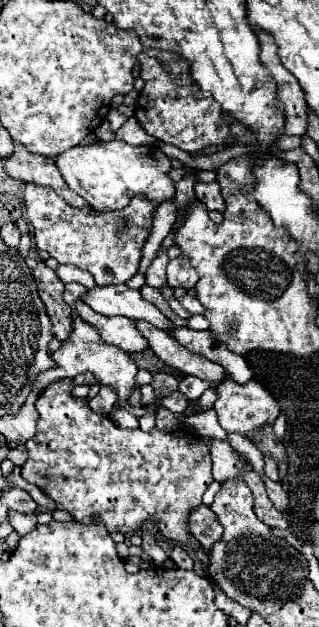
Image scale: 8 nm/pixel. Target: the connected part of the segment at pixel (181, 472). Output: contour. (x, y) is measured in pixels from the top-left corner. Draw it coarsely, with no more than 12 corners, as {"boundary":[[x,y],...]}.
{"boundary":[[52,382],[22,478],[76,522],[196,554],[210,444],[124,430]]}

